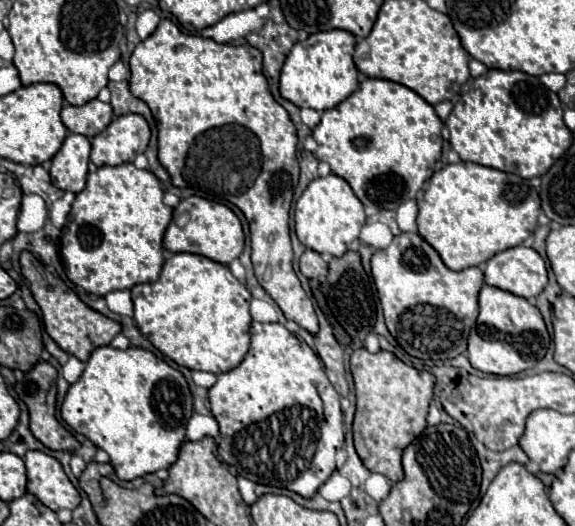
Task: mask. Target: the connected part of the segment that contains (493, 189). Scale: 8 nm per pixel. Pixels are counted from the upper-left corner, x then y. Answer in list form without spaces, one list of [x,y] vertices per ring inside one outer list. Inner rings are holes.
[[[460,161],[460,163],[446,165],[444,169],[436,171],[430,177],[422,197],[418,199],[416,225],[418,225],[420,237],[436,249],[436,253],[440,255],[444,265],[452,271],[462,271],[468,267],[482,265],[498,251],[520,245],[538,227],[538,223],[536,223],[538,213],[540,213],[540,197],[538,197],[536,189],[530,185],[530,181],[526,181],[514,173],[504,173],[504,171],[498,171],[492,167]]]

